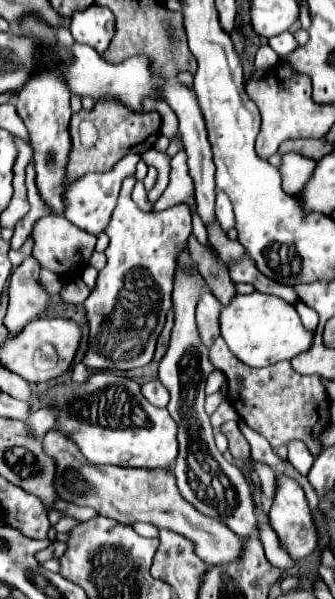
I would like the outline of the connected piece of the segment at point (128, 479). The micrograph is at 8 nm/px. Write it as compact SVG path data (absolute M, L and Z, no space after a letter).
M56 428L44 436L42 442L48 456L56 460L56 492L64 502L76 506L92 506L102 516L118 520L122 524L148 522L156 528L168 528L180 536L186 536L194 544L196 556L200 556L208 566L222 562L232 562L240 556L242 540L226 528L220 520L204 516L190 506L176 488L176 478L170 470L144 470L144 468L118 468L118 466L94 466L84 460L82 452L70 436L62 436Z

